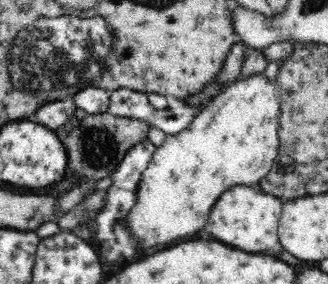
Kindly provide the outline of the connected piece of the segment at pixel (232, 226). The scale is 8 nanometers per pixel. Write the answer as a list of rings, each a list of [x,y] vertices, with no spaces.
[[[238,183],[222,191],[201,231],[206,230],[212,238],[238,246],[242,250],[272,250],[278,254],[284,250],[277,233],[282,206],[283,201],[280,198],[262,190],[258,184]]]

